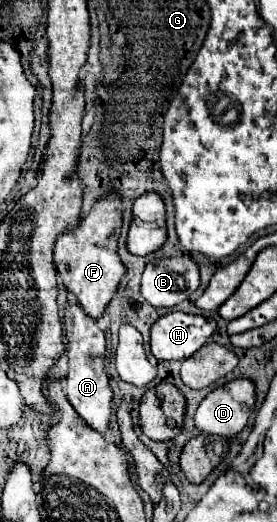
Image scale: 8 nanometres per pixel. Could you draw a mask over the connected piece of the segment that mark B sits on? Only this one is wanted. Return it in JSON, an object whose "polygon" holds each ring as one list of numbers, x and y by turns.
{"polygon":[[189,257,153,259,141,279,141,295,153,307,175,307,199,287,199,269]]}

